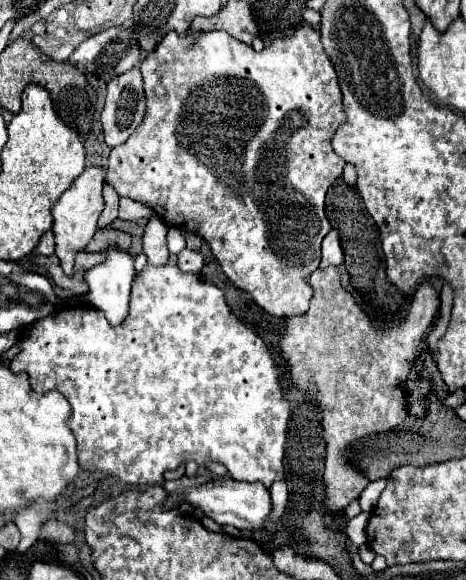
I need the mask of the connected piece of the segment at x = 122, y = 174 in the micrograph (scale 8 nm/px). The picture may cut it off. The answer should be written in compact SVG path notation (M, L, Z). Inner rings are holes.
M300 26L294 36L284 40L274 40L268 48L256 52L252 46L234 40L222 30L216 32L198 32L194 38L190 34L176 34L174 30L168 32L158 46L148 52L140 62L140 72L144 78L144 96L146 96L146 114L142 118L142 124L134 130L134 134L122 144L112 148L110 152L110 164L106 170L106 182L126 198L132 198L136 202L142 202L154 210L154 214L168 226L184 228L194 232L196 236L204 238L216 260L222 266L222 272L228 276L228 280L248 292L252 300L270 316L276 318L294 318L308 310L308 302L312 298L312 288L308 284L310 274L320 264L320 242L324 234L330 230L330 222L324 214L324 196L326 190L342 176L344 160L334 154L332 150L332 138L336 134L336 128L346 120L342 110L342 94L338 86L338 78L334 72L334 66L330 64L328 56L322 50L320 34L312 26Z

